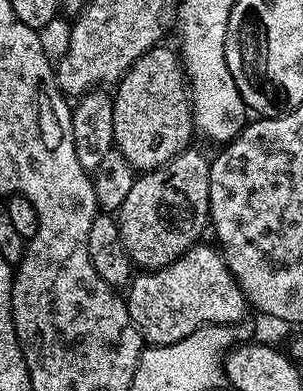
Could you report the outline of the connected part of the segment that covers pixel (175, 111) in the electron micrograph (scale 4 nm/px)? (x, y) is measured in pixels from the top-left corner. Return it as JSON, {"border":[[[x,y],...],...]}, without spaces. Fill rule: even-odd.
{"border":[[[157,44],[146,51],[114,86],[116,94],[112,98],[112,140],[115,149],[126,156],[128,163],[137,172],[156,170],[166,165],[171,158],[189,149],[191,142],[188,141],[194,135],[190,83],[184,73],[184,63],[173,47],[171,50],[164,45]]]}

